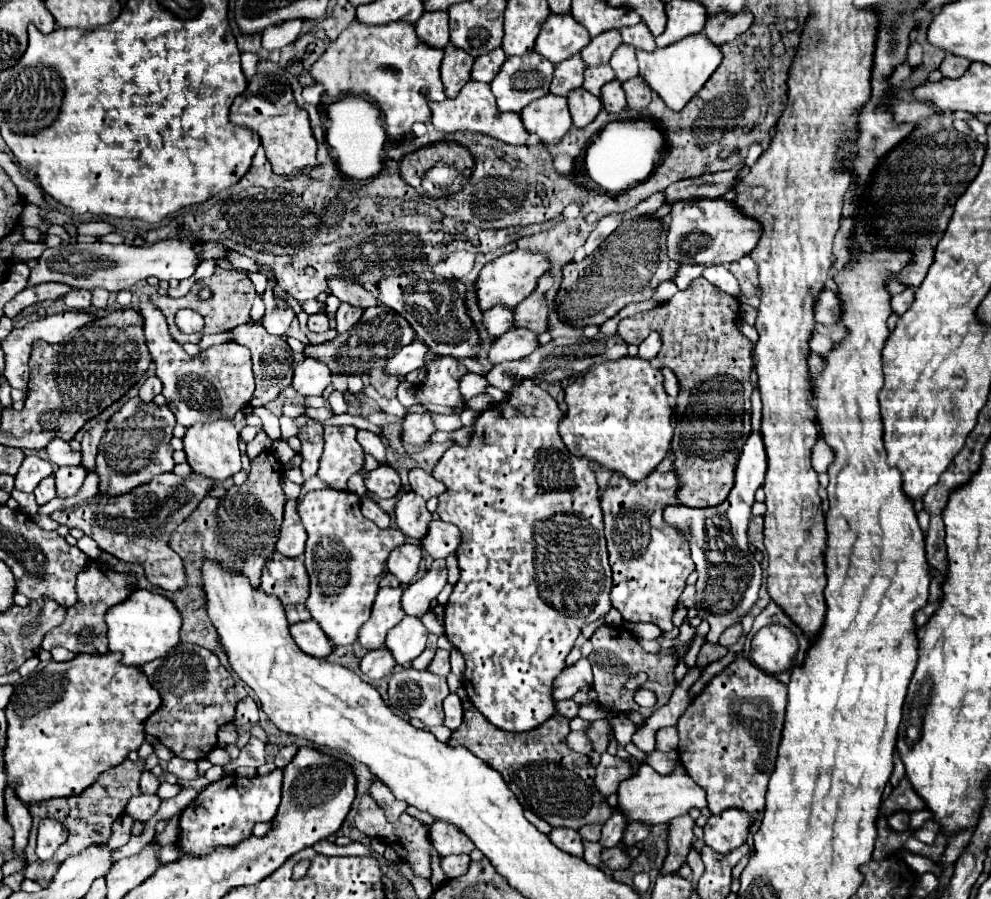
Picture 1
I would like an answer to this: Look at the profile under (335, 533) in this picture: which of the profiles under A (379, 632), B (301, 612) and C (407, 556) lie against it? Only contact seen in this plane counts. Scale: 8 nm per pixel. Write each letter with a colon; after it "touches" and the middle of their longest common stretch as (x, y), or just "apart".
A: touches (370, 614)
B: touches (308, 587)
C: touches (389, 555)

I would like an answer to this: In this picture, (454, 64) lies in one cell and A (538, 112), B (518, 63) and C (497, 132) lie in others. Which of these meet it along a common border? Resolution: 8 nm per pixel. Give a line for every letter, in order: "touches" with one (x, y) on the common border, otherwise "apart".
A: apart
B: apart
C: touches (460, 90)

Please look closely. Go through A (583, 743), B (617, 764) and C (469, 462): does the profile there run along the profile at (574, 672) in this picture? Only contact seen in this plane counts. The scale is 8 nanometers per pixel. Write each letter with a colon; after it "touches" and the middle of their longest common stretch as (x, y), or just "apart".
A: apart
B: apart
C: touches (552, 684)

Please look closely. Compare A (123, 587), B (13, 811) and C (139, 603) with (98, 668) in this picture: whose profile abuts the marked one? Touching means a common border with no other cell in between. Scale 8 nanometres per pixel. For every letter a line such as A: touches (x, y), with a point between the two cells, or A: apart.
A: touches (91, 653)
B: touches (16, 795)
C: touches (121, 657)

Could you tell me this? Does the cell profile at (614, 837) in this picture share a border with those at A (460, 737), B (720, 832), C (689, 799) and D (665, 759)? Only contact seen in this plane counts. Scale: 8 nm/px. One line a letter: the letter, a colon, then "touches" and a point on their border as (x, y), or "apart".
A: touches (608, 818)
B: apart
C: touches (624, 813)
D: apart

